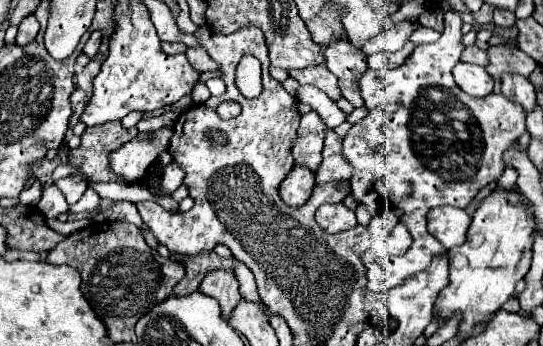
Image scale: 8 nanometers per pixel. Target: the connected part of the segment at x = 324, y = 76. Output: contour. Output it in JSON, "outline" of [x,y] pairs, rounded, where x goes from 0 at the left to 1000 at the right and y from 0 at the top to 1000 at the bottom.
{"outline":[[[593,185],[586,191],[567,191],[556,202],[530,202],[530,214],[549,231],[552,243],[575,243],[586,249],[589,260],[597,260],[611,289],[619,289],[626,277],[626,254],[622,254],[622,225]]]}

